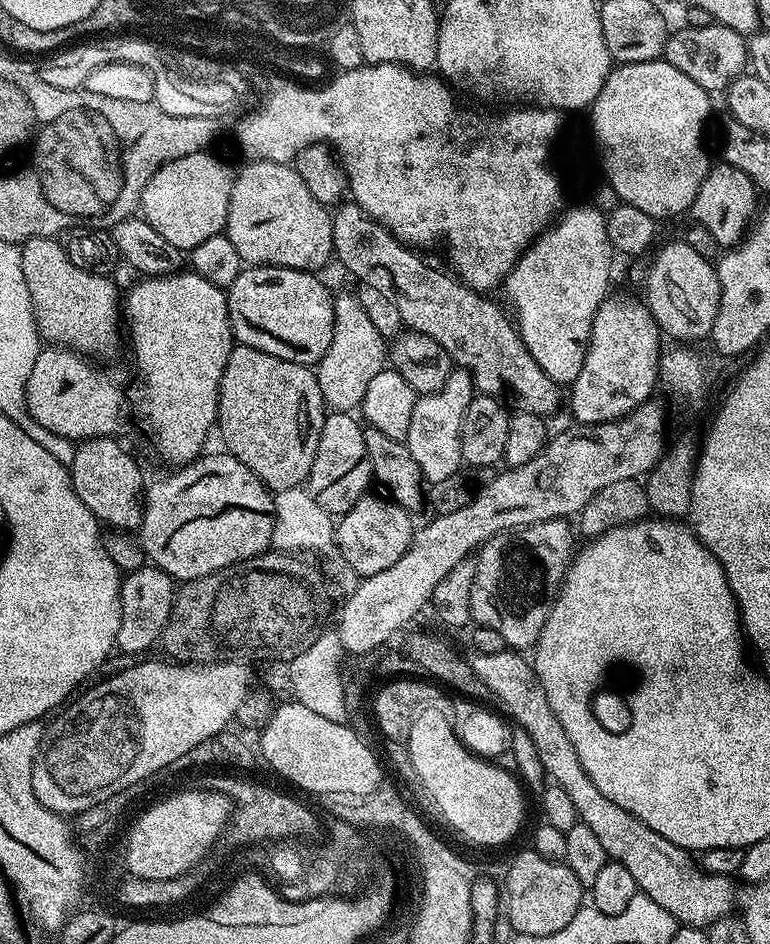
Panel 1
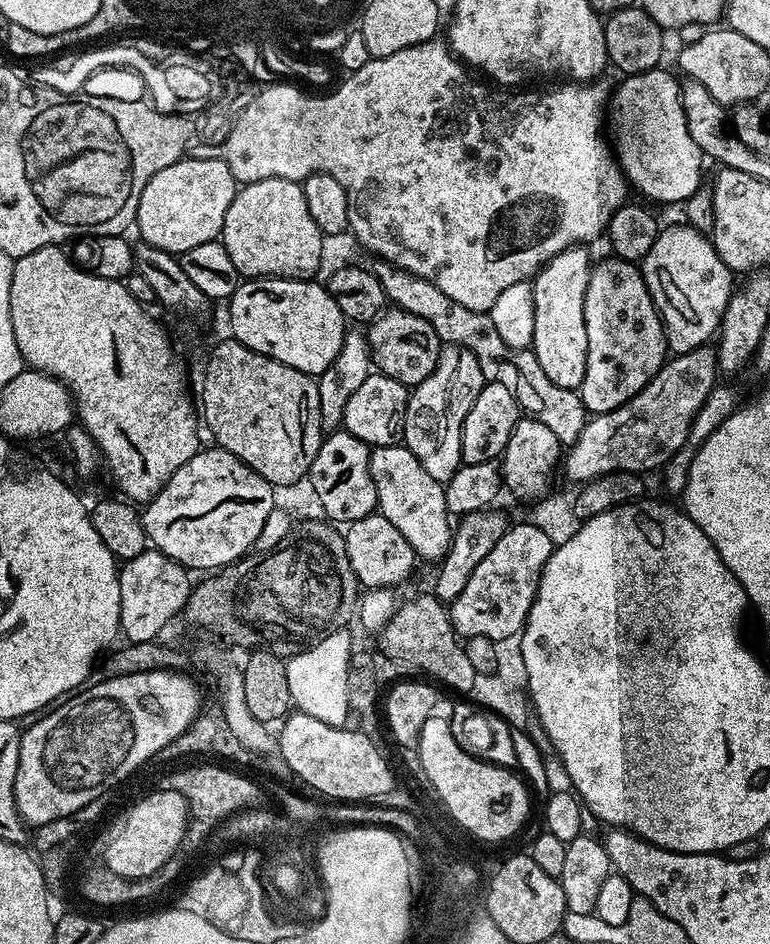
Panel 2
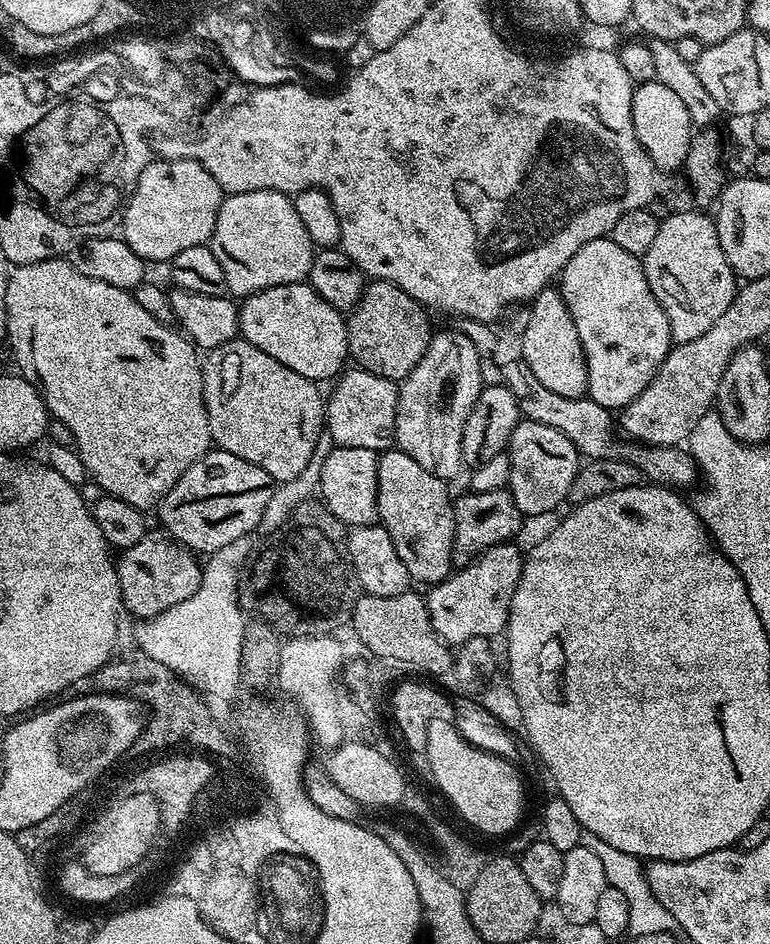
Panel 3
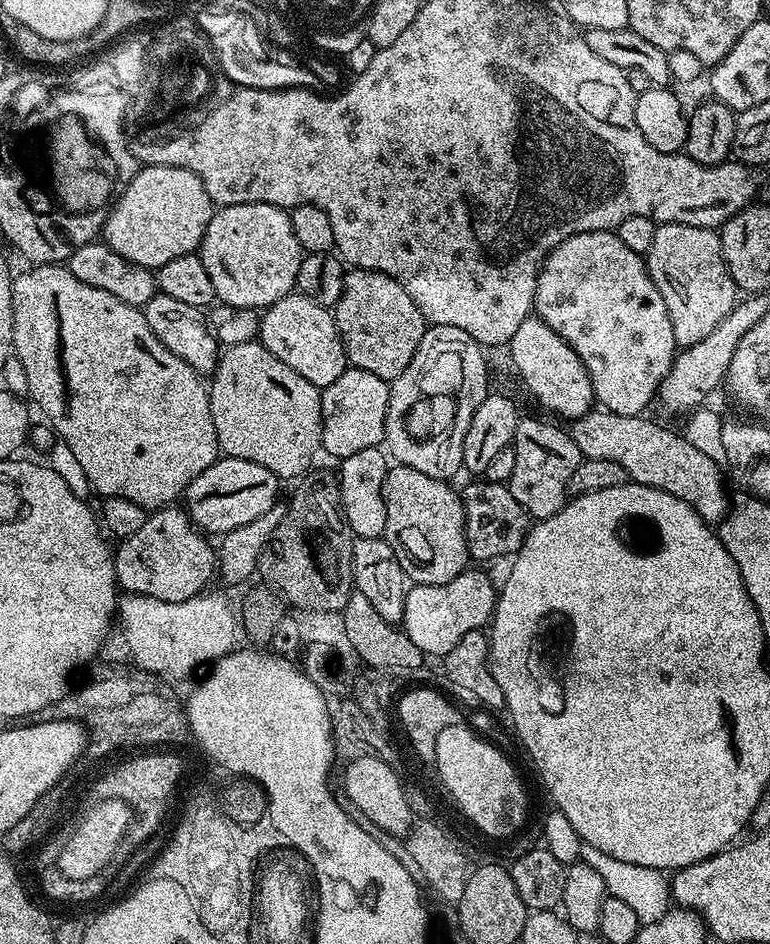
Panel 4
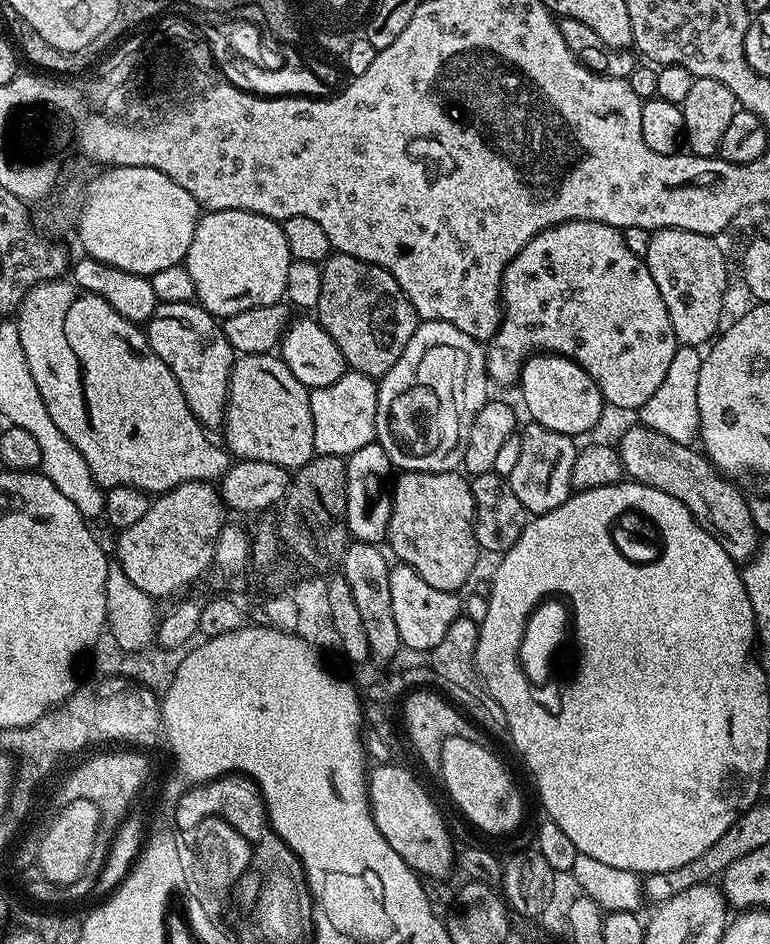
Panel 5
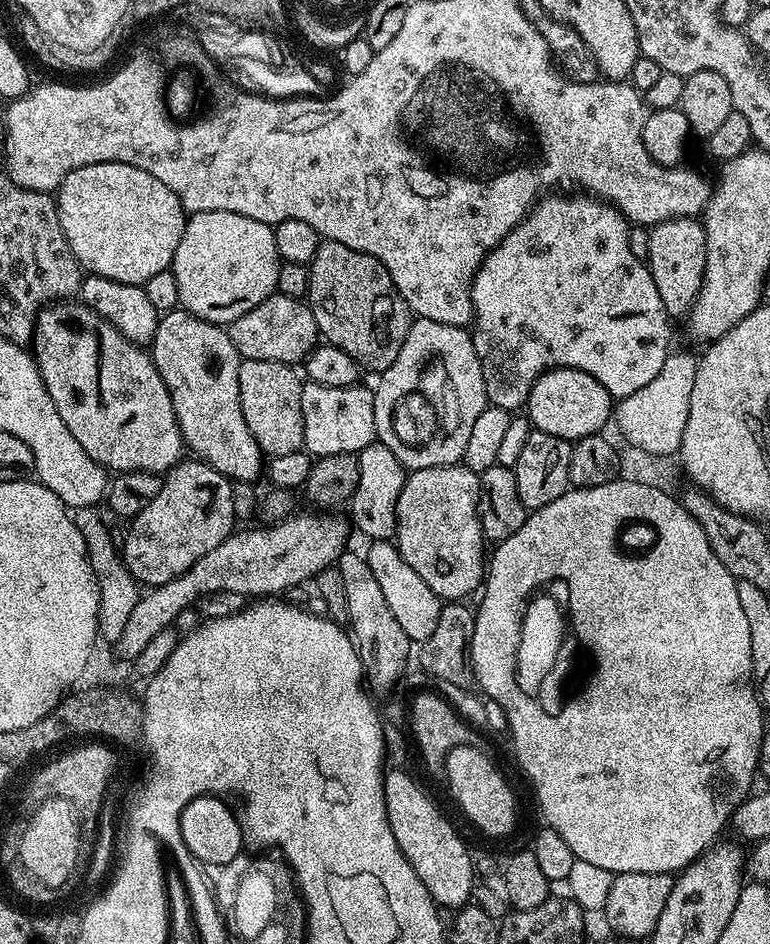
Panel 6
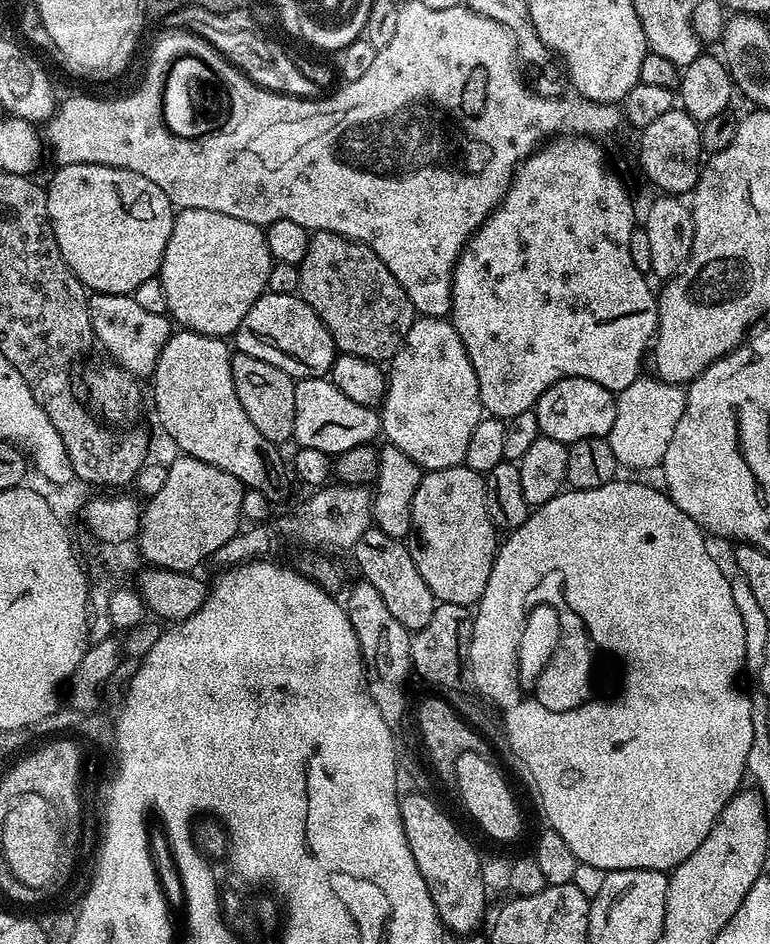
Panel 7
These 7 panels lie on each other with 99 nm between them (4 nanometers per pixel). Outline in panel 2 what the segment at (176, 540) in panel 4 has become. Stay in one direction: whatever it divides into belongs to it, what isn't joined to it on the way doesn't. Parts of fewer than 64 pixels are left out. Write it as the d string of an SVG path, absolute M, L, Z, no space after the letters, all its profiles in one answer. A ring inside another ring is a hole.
M149 550L138 554L138 558L123 561L120 573L120 631L123 639L129 644L141 644L150 642L159 637L159 632L171 622L175 616L179 617L188 604L188 596L194 587L189 569L174 562L166 554Z

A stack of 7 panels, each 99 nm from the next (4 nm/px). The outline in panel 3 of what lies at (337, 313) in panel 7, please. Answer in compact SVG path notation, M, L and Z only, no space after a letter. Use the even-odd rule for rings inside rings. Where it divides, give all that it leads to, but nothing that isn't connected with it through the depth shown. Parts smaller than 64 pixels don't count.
M385 280L365 283L362 298L347 313L348 354L355 367L365 368L370 374L378 374L393 382L403 382L422 362L432 341L434 328L428 325L429 313L406 290Z

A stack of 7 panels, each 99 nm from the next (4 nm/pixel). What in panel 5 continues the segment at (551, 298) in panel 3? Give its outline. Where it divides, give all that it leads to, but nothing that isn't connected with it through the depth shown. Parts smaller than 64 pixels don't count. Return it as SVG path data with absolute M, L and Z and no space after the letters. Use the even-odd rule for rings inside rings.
M537 354L530 357L520 372L519 388L524 408L532 415L529 416L531 423L573 438L580 438L583 432L590 431L606 411L604 395L598 390L594 378L564 356Z

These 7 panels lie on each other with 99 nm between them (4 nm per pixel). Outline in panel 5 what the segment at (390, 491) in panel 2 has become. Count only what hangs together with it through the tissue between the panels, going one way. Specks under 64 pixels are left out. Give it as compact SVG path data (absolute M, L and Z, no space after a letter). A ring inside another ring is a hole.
M401 471L399 475L391 485L392 513L386 541L387 547L392 547L391 555L396 555L399 563L409 564L434 590L459 593L476 568L478 553L471 483L459 471Z

